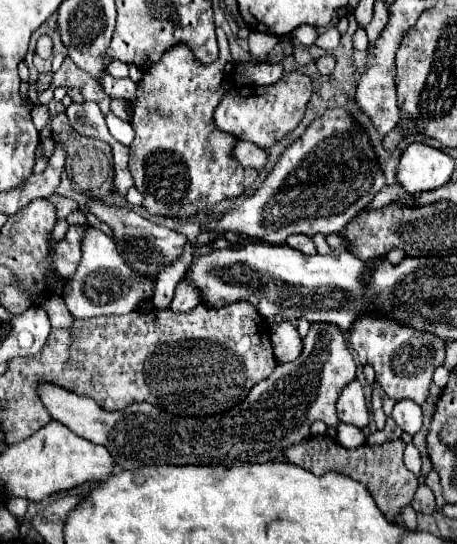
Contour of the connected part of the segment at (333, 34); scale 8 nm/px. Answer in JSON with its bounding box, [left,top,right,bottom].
[315,26,341,51]

